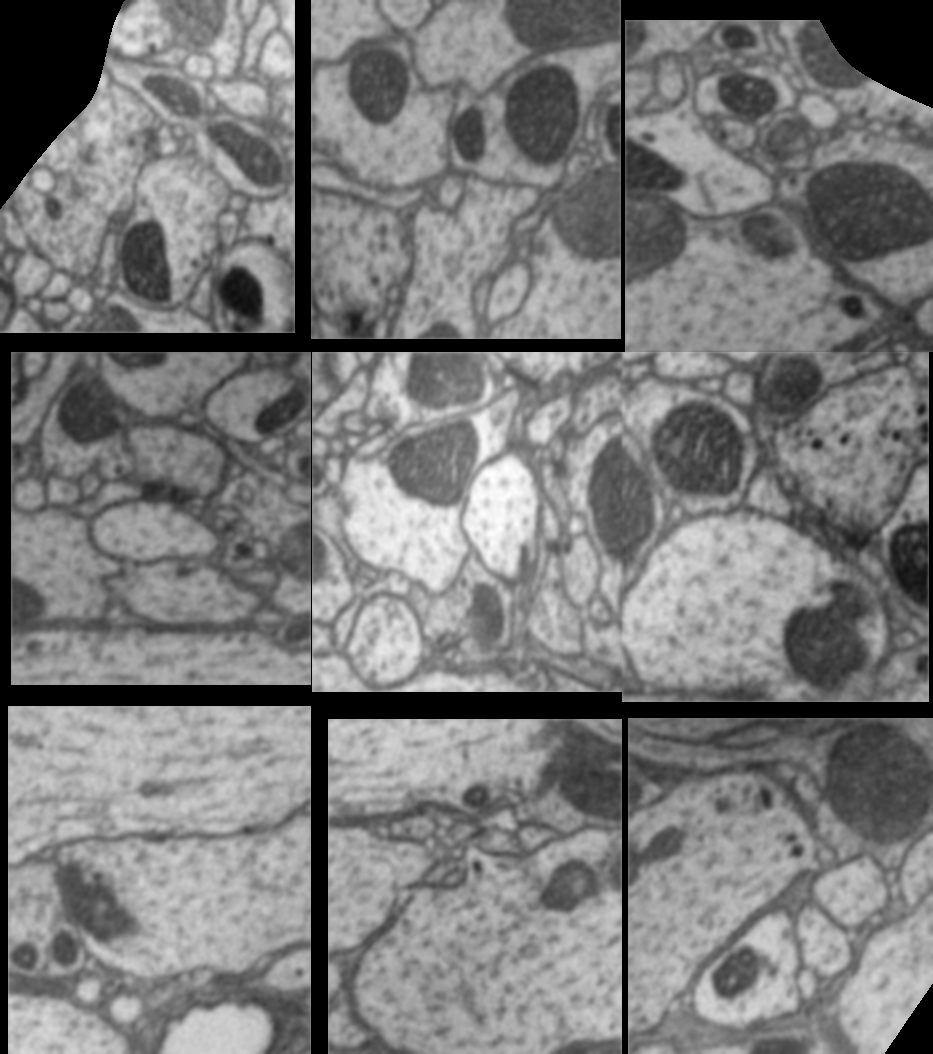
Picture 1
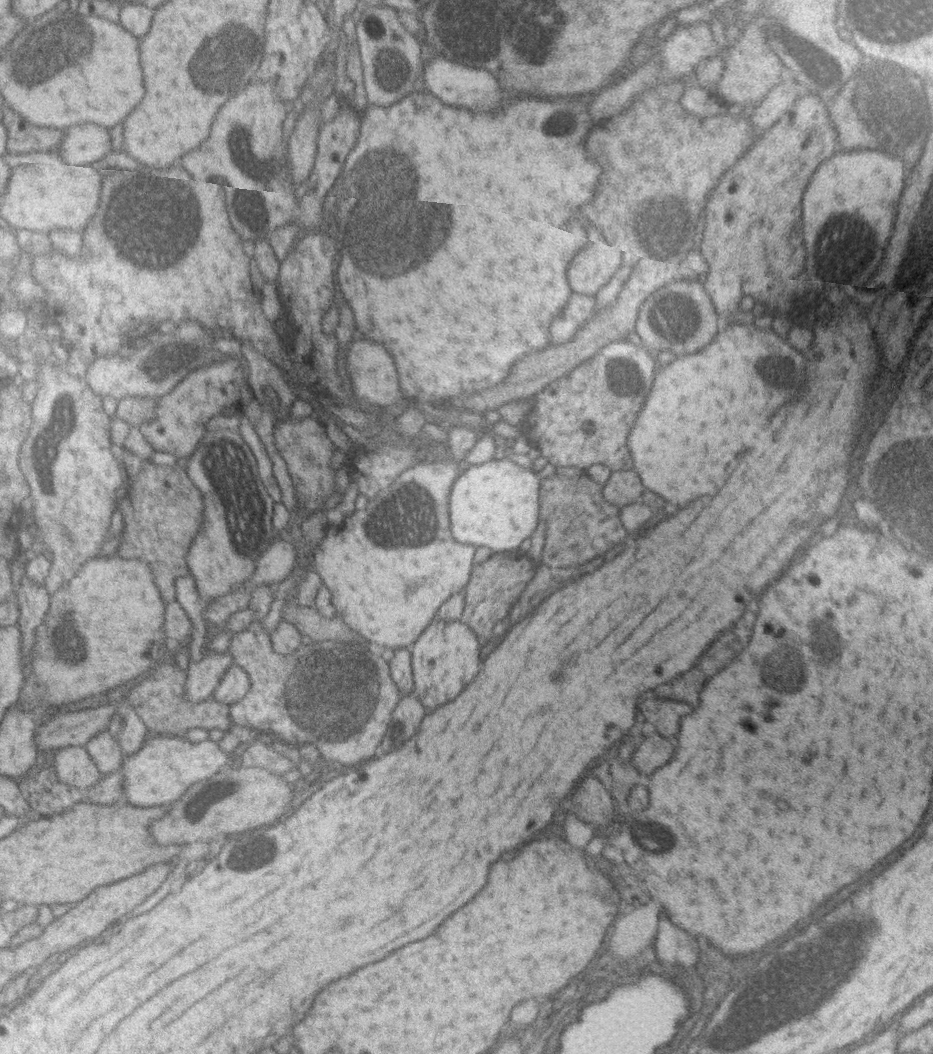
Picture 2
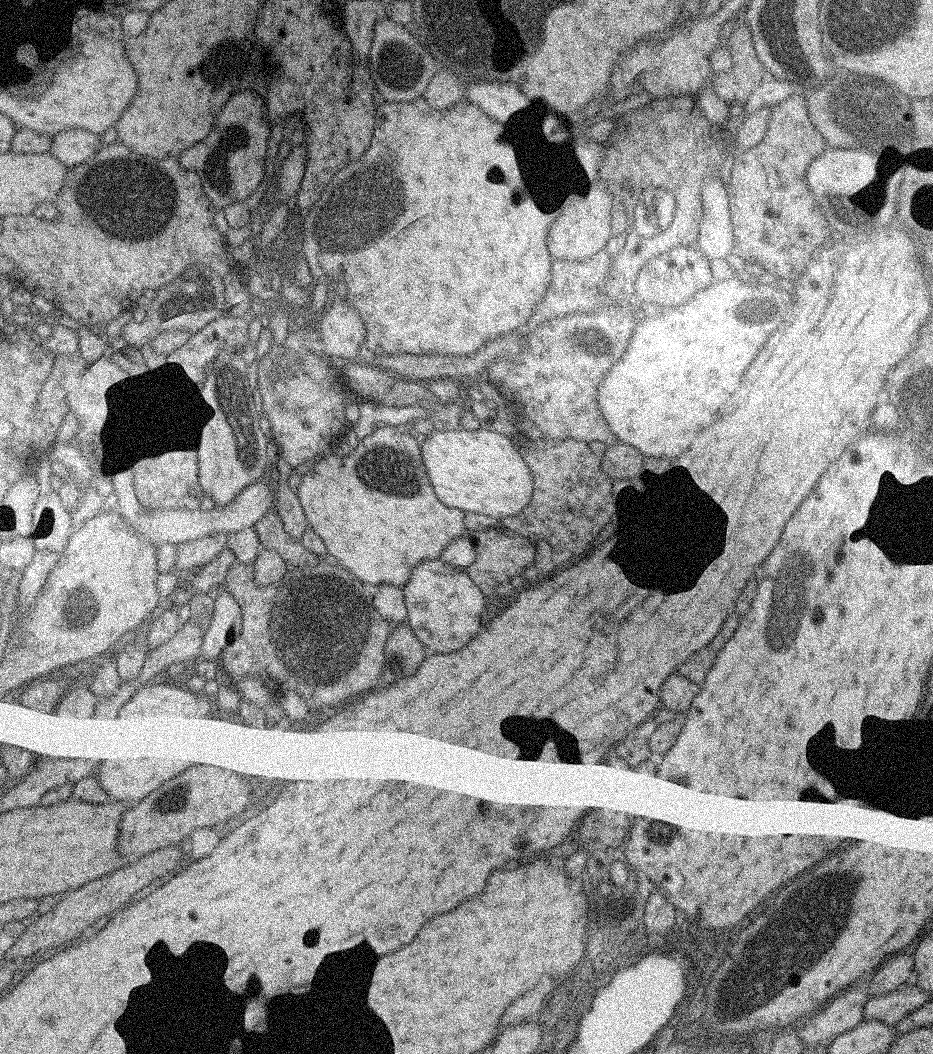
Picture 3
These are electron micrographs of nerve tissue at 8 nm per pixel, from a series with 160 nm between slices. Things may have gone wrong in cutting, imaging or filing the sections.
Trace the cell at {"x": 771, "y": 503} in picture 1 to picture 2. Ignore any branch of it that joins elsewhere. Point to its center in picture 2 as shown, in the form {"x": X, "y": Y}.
{"x": 724, "y": 280}

